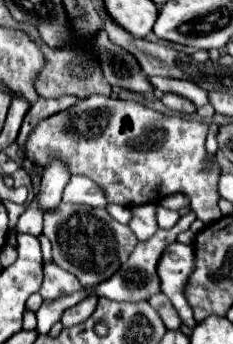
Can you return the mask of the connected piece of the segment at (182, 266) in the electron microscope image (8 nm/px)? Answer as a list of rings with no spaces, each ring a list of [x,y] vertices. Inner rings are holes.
[[[172,244],[164,252],[158,264],[158,276],[162,280],[162,292],[170,298],[172,306],[178,310],[180,318],[184,324],[190,328],[196,326],[196,320],[192,316],[192,308],[184,296],[184,288],[188,282],[188,276],[192,274],[192,268],[196,266],[194,262],[194,252],[192,246],[186,244]]]

